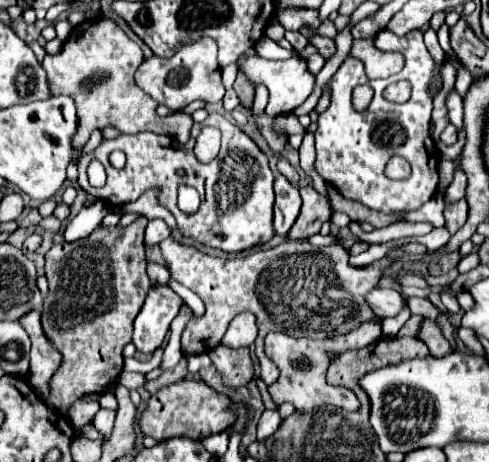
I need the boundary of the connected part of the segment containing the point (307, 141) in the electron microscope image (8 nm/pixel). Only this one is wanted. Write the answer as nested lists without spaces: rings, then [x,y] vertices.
[[[305,131],[302,144],[299,148],[300,166],[305,173],[312,179],[313,186],[316,191],[324,195],[329,201],[329,196],[326,189],[326,184],[323,183],[323,178],[314,170],[314,161],[316,158],[315,138],[314,134]]]

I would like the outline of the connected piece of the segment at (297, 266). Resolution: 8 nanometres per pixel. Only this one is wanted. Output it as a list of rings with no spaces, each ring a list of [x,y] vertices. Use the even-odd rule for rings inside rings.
[[[172,238],[162,240],[160,248],[162,248],[164,260],[170,264],[172,278],[178,284],[196,292],[206,306],[206,314],[202,318],[192,318],[186,324],[186,328],[182,332],[184,350],[196,352],[196,354],[210,352],[222,340],[222,334],[226,332],[232,318],[236,314],[248,310],[258,320],[258,358],[260,358],[260,366],[262,366],[260,378],[266,384],[276,382],[279,377],[277,366],[264,354],[264,338],[268,332],[284,332],[284,334],[294,336],[294,338],[332,338],[332,336],[344,336],[344,334],[356,330],[364,322],[380,320],[372,312],[370,304],[366,302],[366,294],[378,286],[384,270],[394,262],[392,258],[380,258],[368,266],[356,268],[348,262],[350,254],[342,246],[318,248],[318,246],[312,246],[308,240],[288,240],[276,248],[260,250],[260,252],[254,252],[250,256],[234,258],[234,260],[222,260],[222,258],[202,254],[194,246],[178,244]]]

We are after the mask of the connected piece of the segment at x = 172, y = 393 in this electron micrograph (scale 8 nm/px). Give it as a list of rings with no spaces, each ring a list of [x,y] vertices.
[[[180,380],[176,384],[170,384],[166,388],[160,388],[148,402],[148,408],[140,416],[140,428],[146,436],[156,438],[158,442],[164,442],[168,438],[184,436],[192,440],[204,440],[210,434],[226,430],[230,422],[234,422],[234,416],[226,412],[226,406],[230,404],[230,398],[224,394],[218,394],[208,384],[200,380]]]

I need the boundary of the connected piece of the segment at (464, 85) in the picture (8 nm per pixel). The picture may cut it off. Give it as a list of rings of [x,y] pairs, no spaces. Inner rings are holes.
[[[460,68],[460,74],[458,74],[458,78],[456,78],[456,92],[462,96],[462,100],[466,98],[470,84],[472,84],[472,78],[470,78],[470,74],[468,74],[464,68]]]

